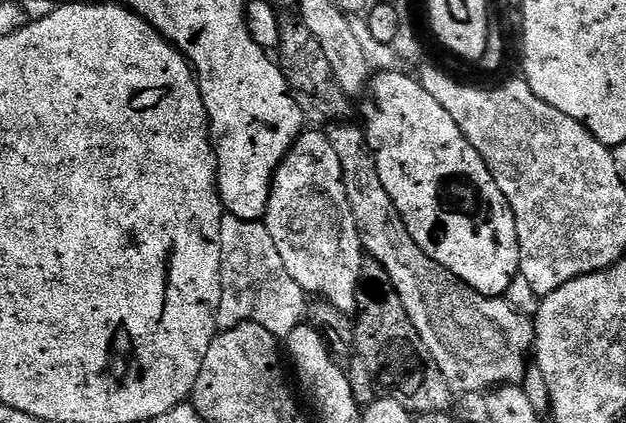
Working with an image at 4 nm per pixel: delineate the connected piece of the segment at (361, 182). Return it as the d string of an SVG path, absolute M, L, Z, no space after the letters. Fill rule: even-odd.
M339 121L326 128L325 134L329 145L333 145L337 153L337 161L341 161L341 173L345 181L345 193L349 193L349 205L353 209L353 217L357 221L359 236L363 239L363 250L374 262L379 264L385 273L389 273L389 281L401 297L401 305L405 305L405 313L409 313L409 321L417 329L425 349L437 361L437 369L449 381L452 392L463 395L486 393L497 387L522 384L529 366L529 356L535 342L535 329L532 320L514 311L506 298L492 297L477 293L469 285L465 285L453 273L449 273L433 257L426 255L409 237L409 229L405 229L405 221L401 213L393 205L389 193L385 193L385 185L381 185L381 177L377 173L375 154L367 143L362 126L354 127L354 122Z

